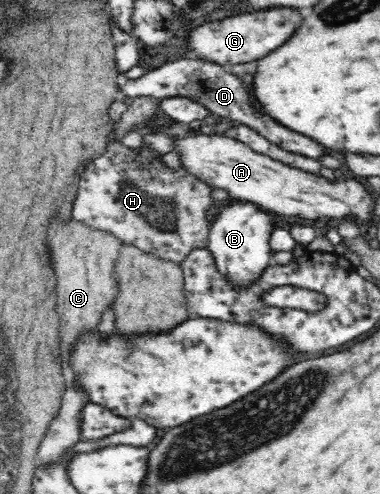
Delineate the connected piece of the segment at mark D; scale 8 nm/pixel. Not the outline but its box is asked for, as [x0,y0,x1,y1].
[121,57,325,160]

